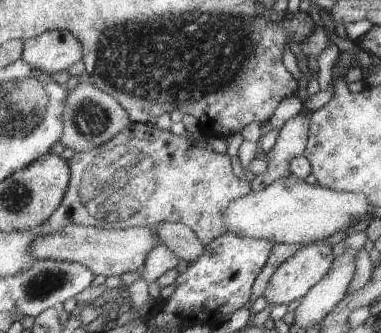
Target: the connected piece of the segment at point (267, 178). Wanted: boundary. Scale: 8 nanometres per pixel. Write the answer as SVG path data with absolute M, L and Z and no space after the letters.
M304 110L300 115L287 121L279 131L277 143L269 150L268 168L250 182L255 193L266 189L275 181L289 178L292 174L290 164L293 159L305 154L313 113Z

